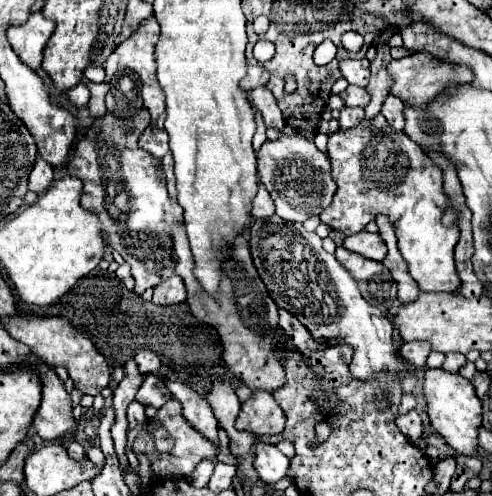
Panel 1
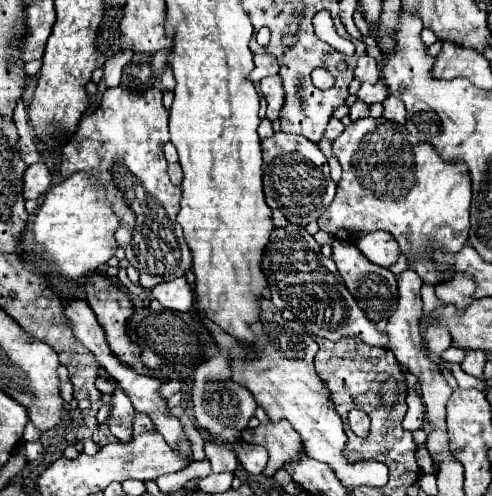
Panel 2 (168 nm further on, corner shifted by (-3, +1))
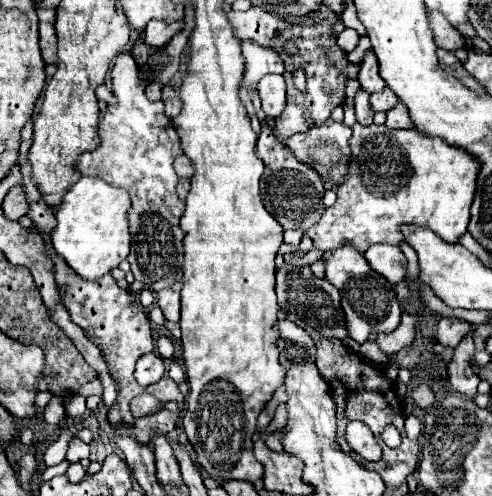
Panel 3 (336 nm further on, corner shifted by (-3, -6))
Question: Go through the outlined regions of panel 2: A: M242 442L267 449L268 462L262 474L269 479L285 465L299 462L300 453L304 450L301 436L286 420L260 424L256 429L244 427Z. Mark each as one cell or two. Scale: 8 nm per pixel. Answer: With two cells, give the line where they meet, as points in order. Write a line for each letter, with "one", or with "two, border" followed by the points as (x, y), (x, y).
A: one

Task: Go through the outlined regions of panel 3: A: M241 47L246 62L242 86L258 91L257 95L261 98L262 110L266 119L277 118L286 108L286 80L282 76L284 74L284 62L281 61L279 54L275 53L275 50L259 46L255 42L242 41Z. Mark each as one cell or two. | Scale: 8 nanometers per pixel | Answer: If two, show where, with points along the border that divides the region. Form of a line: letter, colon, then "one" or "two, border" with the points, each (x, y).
A: two, border (281, 75), (276, 73), (266, 74), (255, 85), (255, 88)

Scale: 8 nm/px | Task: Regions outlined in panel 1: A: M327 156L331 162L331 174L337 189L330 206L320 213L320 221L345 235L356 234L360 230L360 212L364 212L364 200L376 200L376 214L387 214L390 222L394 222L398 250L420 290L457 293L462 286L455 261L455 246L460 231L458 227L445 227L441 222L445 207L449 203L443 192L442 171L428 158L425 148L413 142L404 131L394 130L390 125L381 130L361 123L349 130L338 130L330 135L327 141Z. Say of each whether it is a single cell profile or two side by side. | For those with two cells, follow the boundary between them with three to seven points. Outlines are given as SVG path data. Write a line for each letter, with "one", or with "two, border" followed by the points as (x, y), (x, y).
A: one

